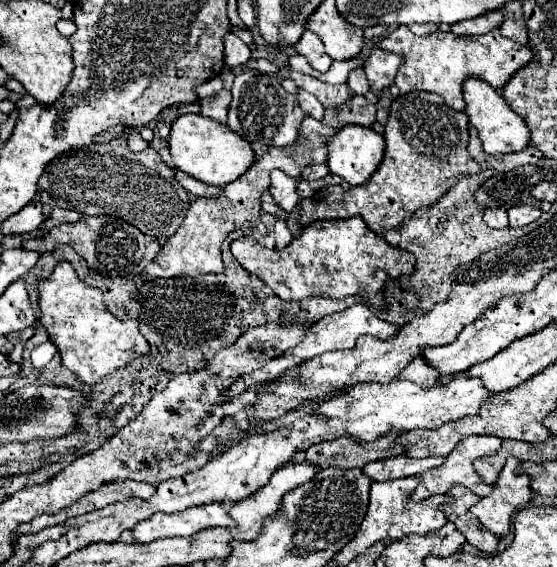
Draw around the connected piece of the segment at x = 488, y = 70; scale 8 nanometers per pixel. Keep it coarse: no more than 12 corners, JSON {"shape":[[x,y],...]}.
{"shape":[[398,25],[378,47],[402,57],[400,93],[465,109],[468,77],[500,91],[532,51],[500,29],[478,37]]}

